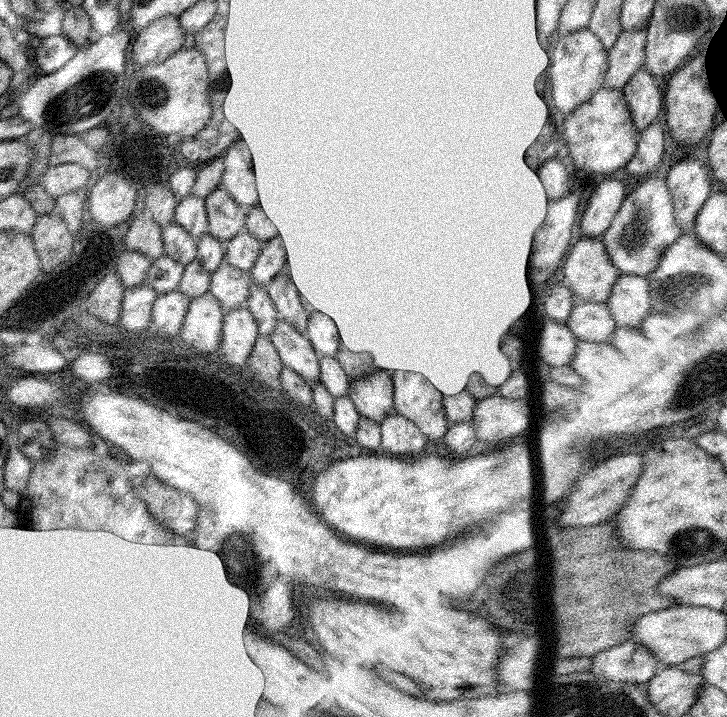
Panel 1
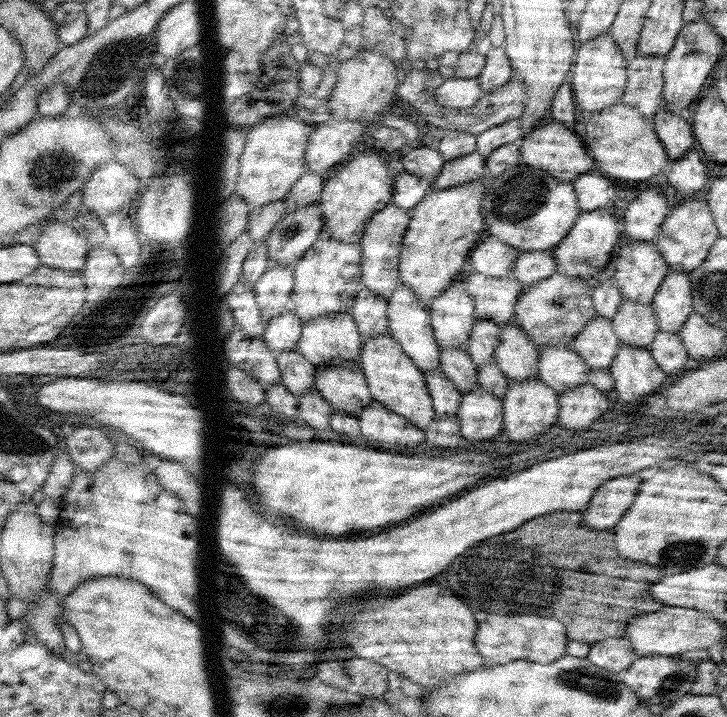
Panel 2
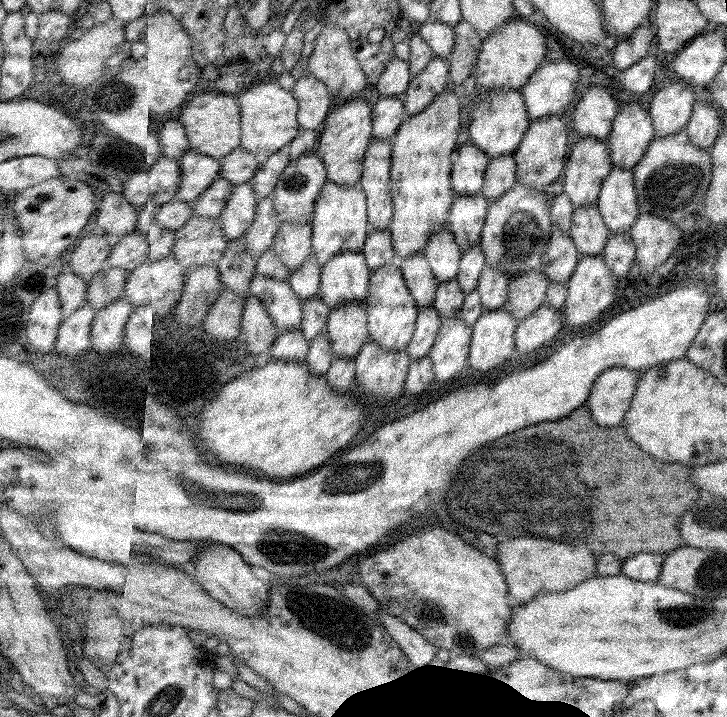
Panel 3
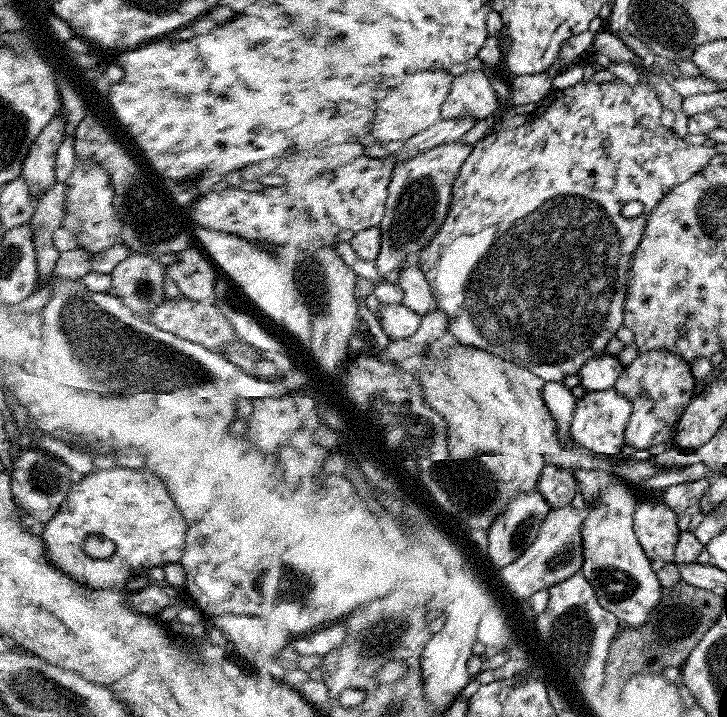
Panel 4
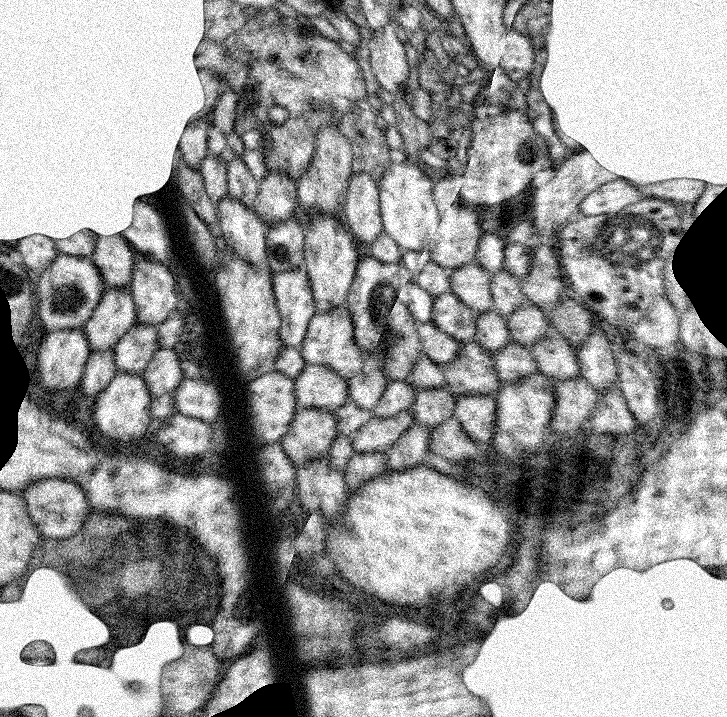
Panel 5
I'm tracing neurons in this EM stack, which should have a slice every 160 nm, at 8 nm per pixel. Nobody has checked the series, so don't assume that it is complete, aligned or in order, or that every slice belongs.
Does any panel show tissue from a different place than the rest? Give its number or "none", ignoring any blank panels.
4

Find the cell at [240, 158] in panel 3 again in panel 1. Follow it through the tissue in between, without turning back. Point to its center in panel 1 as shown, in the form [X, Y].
[263, 222]

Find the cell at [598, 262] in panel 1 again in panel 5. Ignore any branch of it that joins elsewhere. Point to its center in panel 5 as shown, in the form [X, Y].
[153, 284]

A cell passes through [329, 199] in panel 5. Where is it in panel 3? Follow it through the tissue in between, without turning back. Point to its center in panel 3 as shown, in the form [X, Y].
[331, 59]

